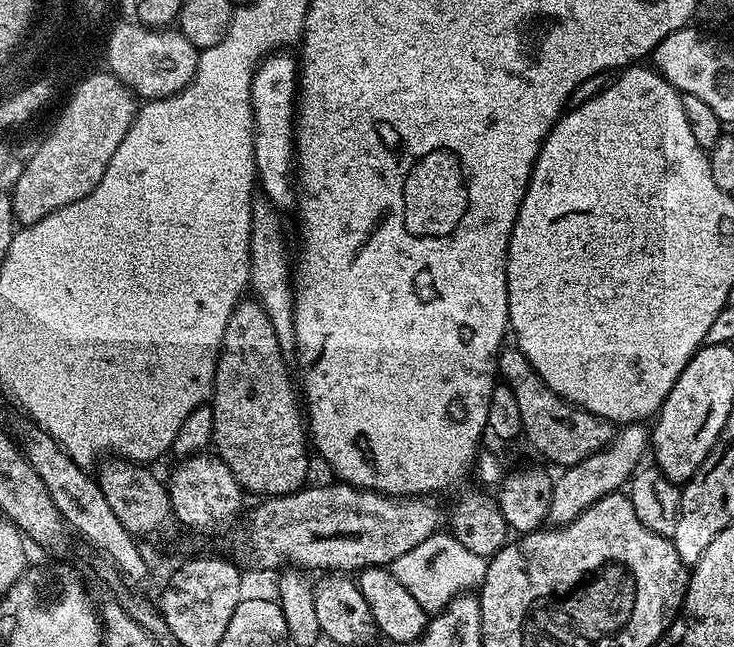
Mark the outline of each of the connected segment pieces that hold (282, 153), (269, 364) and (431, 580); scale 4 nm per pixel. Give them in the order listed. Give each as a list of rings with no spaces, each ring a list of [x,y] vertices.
[[[276,50],[252,69],[250,102],[252,103],[252,141],[258,188],[263,199],[277,209],[289,207],[290,129],[294,124],[294,105],[298,91],[298,60],[288,50]]]
[[[244,298],[236,304],[226,322],[225,333],[220,343],[220,357],[216,362],[216,373],[212,383],[210,407],[214,418],[212,444],[215,455],[234,474],[245,493],[257,492],[257,497],[285,496],[298,492],[305,487],[308,476],[306,428],[302,421],[302,410],[298,396],[292,393],[294,382],[288,378],[284,366],[286,354],[281,351],[280,343],[273,327],[266,318],[260,304],[255,299]]]
[[[437,534],[426,538],[426,542],[414,546],[414,550],[406,550],[406,554],[402,554],[402,558],[398,558],[390,565],[392,576],[398,578],[398,582],[402,582],[402,586],[406,586],[406,590],[410,590],[414,602],[418,602],[418,606],[422,606],[429,614],[439,612],[456,596],[479,589],[487,569],[488,560],[485,557],[474,554],[474,550],[466,550],[466,546],[462,546],[462,542],[458,542],[458,538],[451,534]]]

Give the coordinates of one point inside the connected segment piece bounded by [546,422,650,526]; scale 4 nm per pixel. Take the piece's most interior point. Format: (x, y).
(599, 474)

